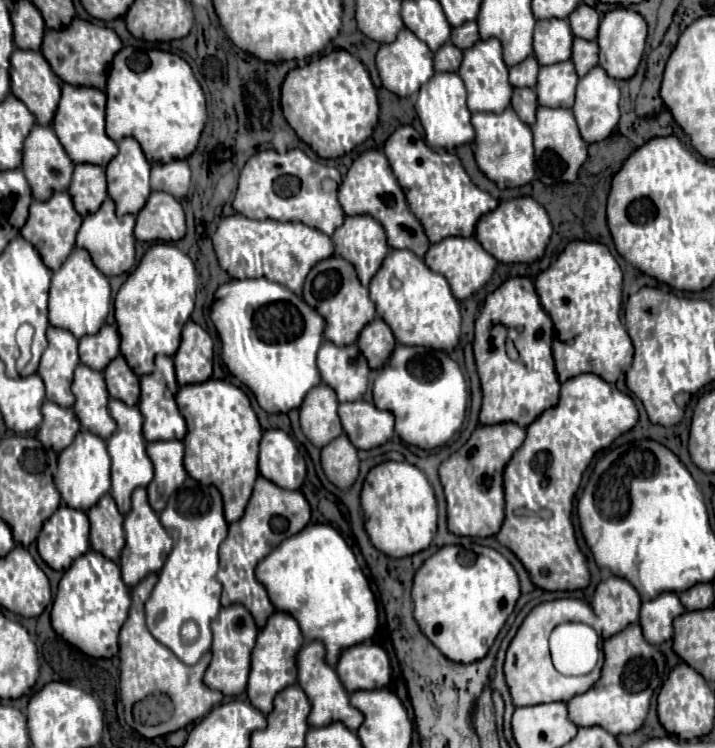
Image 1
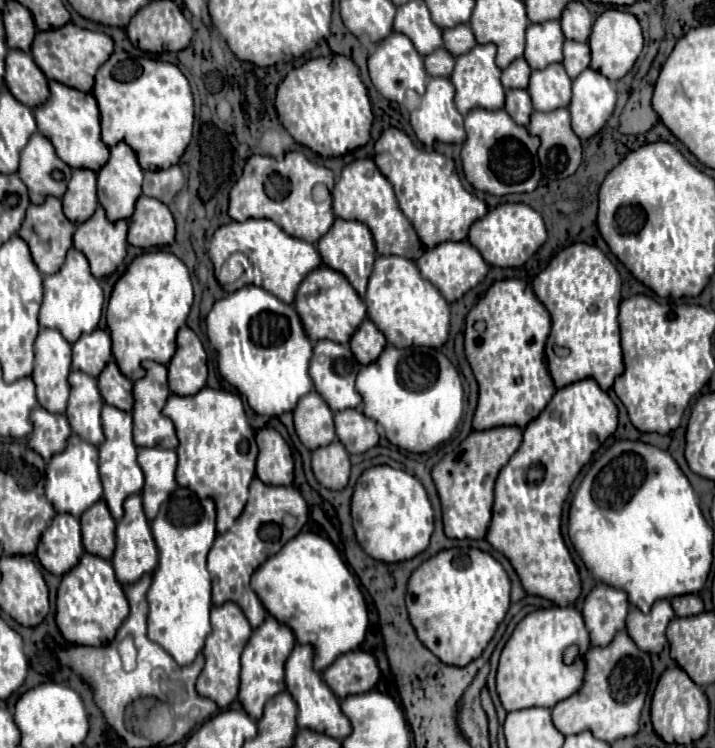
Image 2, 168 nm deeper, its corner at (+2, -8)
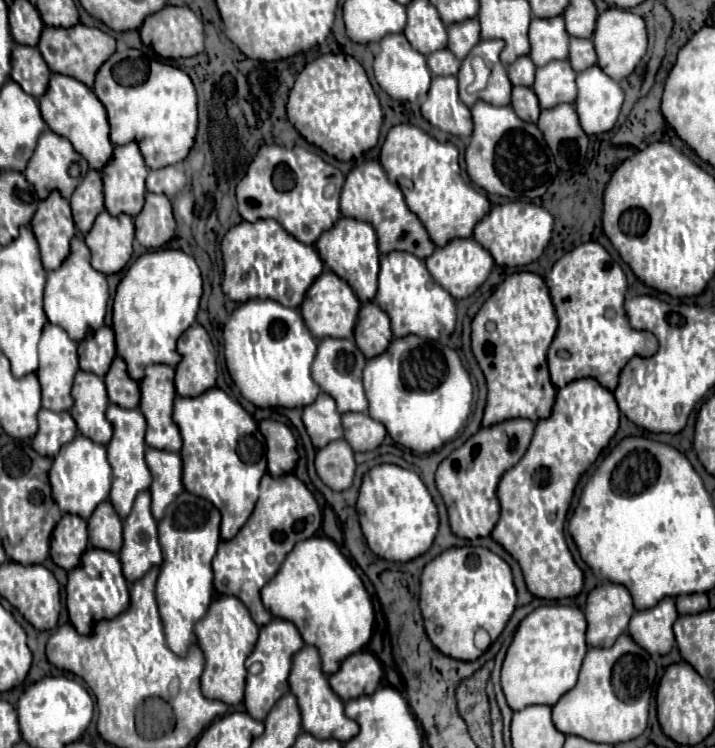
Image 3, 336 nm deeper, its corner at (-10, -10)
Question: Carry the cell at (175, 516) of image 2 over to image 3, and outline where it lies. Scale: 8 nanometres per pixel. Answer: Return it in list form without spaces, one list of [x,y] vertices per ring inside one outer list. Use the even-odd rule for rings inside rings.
[[[182,492],[164,518],[158,522],[158,538],[164,554],[156,582],[156,602],[160,616],[164,616],[164,636],[168,648],[184,656],[194,642],[194,622],[198,622],[212,602],[212,558],[220,542],[220,512],[204,498]]]

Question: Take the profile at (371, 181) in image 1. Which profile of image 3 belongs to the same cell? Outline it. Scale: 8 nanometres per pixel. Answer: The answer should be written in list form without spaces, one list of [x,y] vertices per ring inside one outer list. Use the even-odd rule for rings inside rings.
[[[378,160],[364,162],[350,170],[340,194],[340,214],[348,218],[356,218],[374,226],[378,236],[380,254],[388,254],[392,250],[404,250],[418,258],[428,258],[434,252],[434,244],[424,228],[424,224],[412,214],[406,206],[406,200],[398,186],[394,186]]]

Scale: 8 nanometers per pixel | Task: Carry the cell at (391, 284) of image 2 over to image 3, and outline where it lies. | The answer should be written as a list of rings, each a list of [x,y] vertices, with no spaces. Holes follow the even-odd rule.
[[[396,250],[380,258],[378,292],[374,302],[390,316],[390,326],[396,338],[416,334],[422,338],[436,340],[442,332],[450,336],[456,324],[454,298],[432,280],[430,272],[424,266],[424,260],[416,258],[414,254],[404,254]]]

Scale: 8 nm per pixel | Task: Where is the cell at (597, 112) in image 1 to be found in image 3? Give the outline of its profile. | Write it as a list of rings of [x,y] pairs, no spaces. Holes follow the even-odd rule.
[[[590,66],[576,76],[576,86],[578,96],[574,106],[580,114],[580,126],[584,126],[584,132],[602,134],[612,130],[624,102],[620,84],[608,78],[598,66]]]

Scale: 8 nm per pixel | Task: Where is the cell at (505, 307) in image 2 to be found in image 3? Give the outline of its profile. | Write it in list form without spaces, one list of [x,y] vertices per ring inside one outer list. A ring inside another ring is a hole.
[[[516,272],[492,292],[472,320],[472,352],[486,376],[488,402],[482,426],[492,426],[510,418],[538,422],[548,418],[556,388],[550,382],[546,352],[556,334],[558,320],[546,282],[534,272]]]

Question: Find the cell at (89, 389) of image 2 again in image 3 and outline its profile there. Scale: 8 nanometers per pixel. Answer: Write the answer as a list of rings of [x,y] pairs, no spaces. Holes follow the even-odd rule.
[[[76,372],[72,386],[74,406],[70,410],[82,436],[96,444],[108,444],[112,438],[112,424],[106,420],[108,394],[104,380],[90,372]]]

